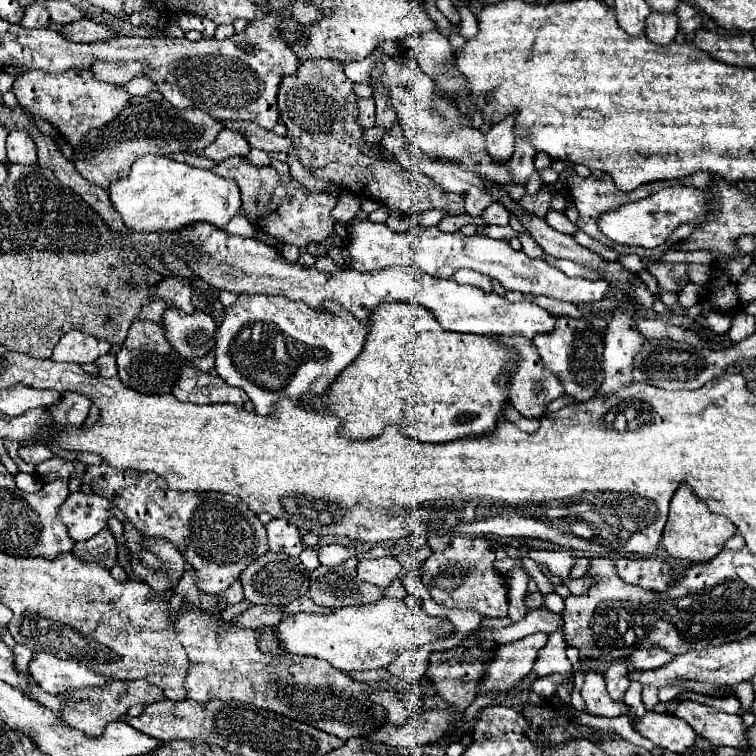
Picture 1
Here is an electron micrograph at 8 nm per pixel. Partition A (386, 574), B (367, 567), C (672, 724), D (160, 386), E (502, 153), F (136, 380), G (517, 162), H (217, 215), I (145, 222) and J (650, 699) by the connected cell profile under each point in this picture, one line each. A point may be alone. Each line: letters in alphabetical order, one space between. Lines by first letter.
A B
C
D F
E
G
H I
J

